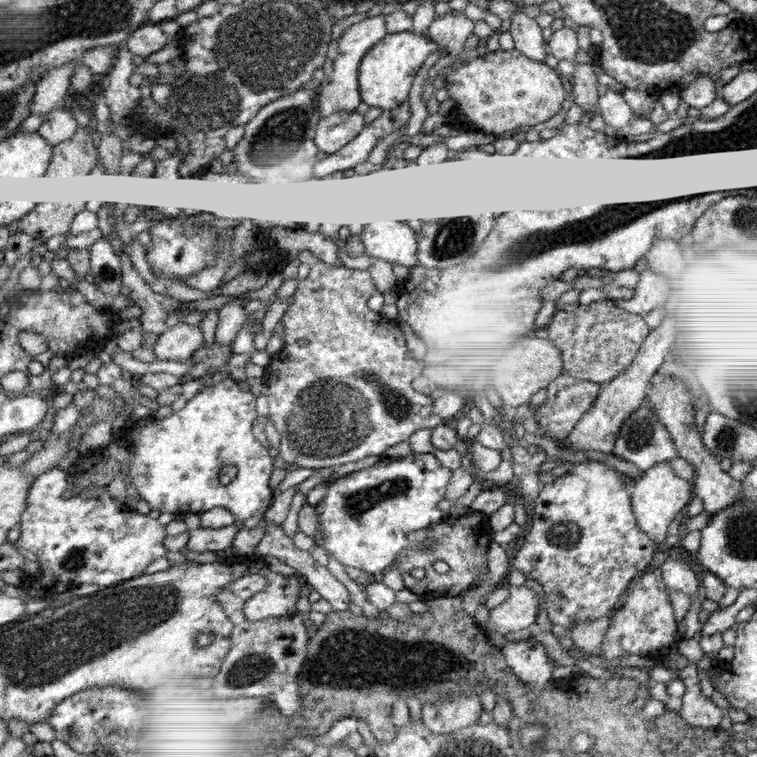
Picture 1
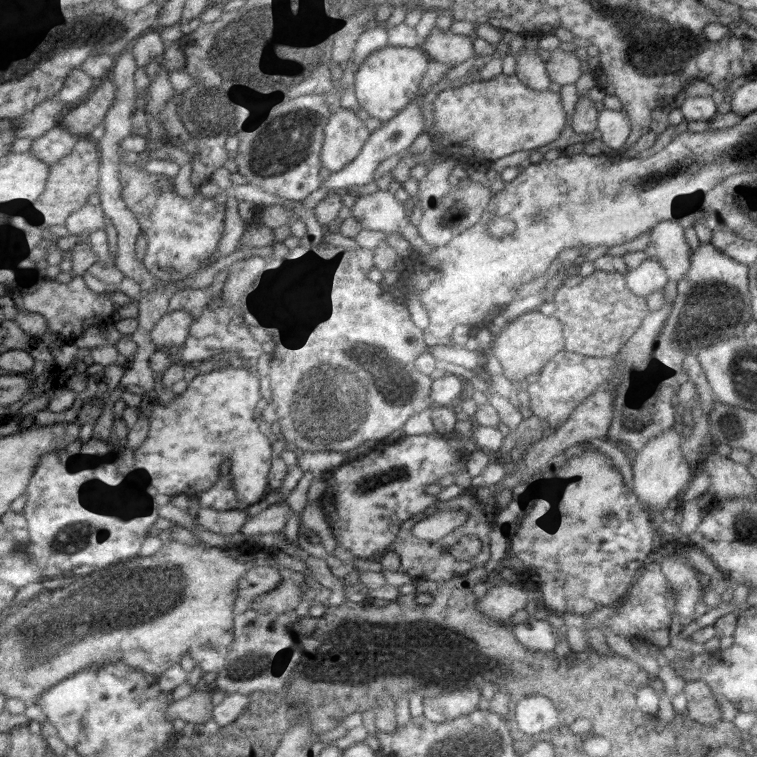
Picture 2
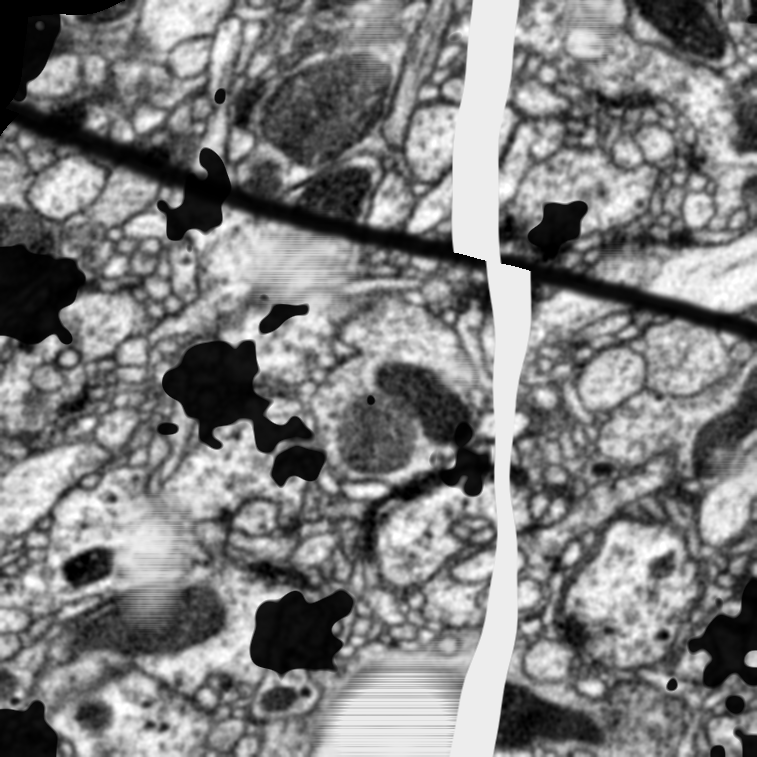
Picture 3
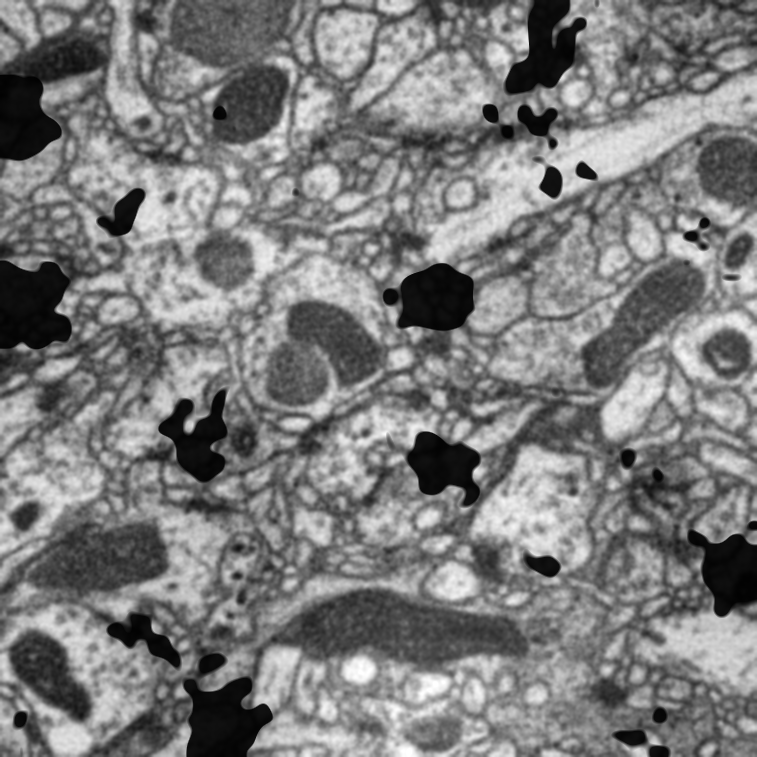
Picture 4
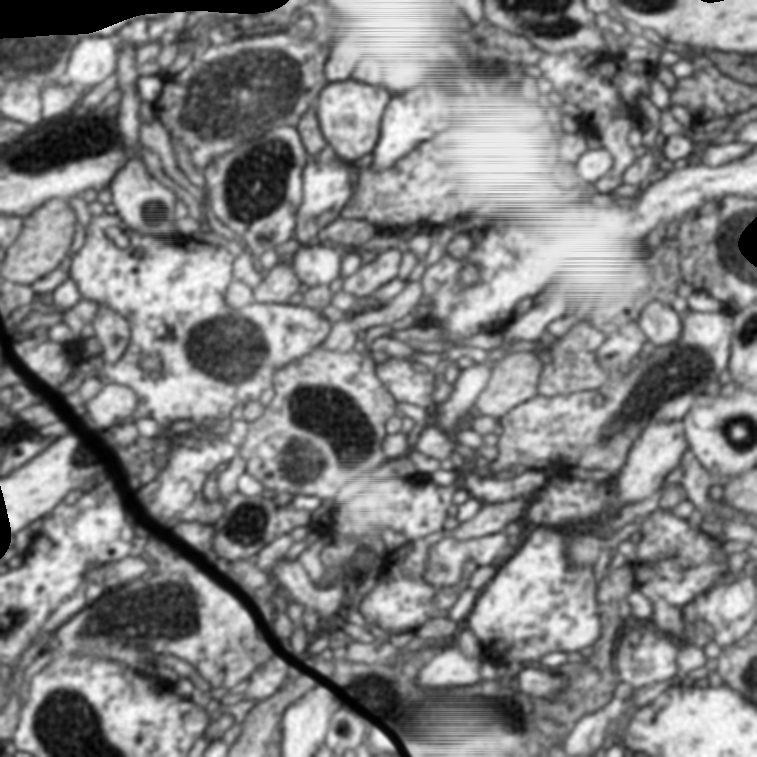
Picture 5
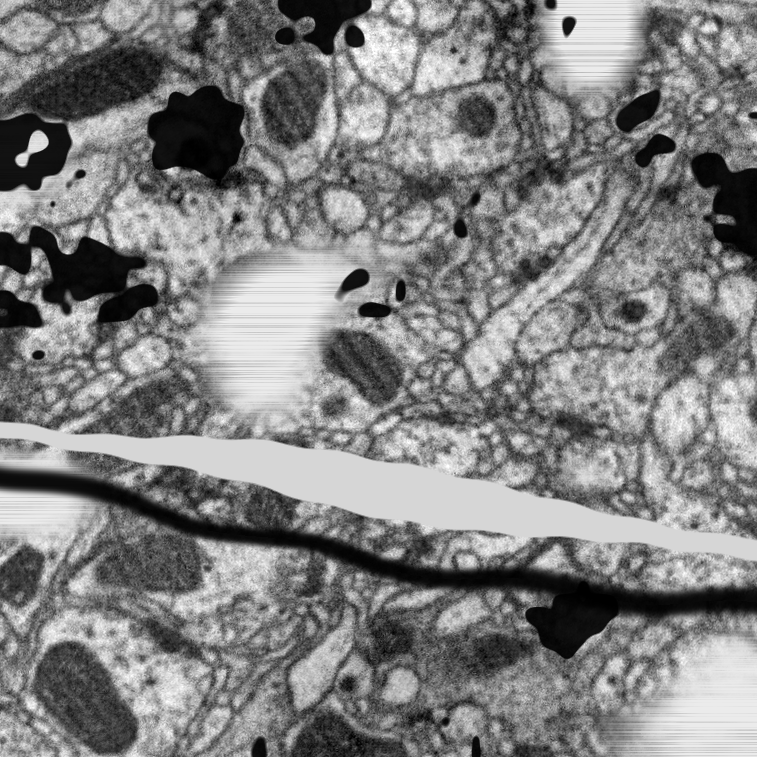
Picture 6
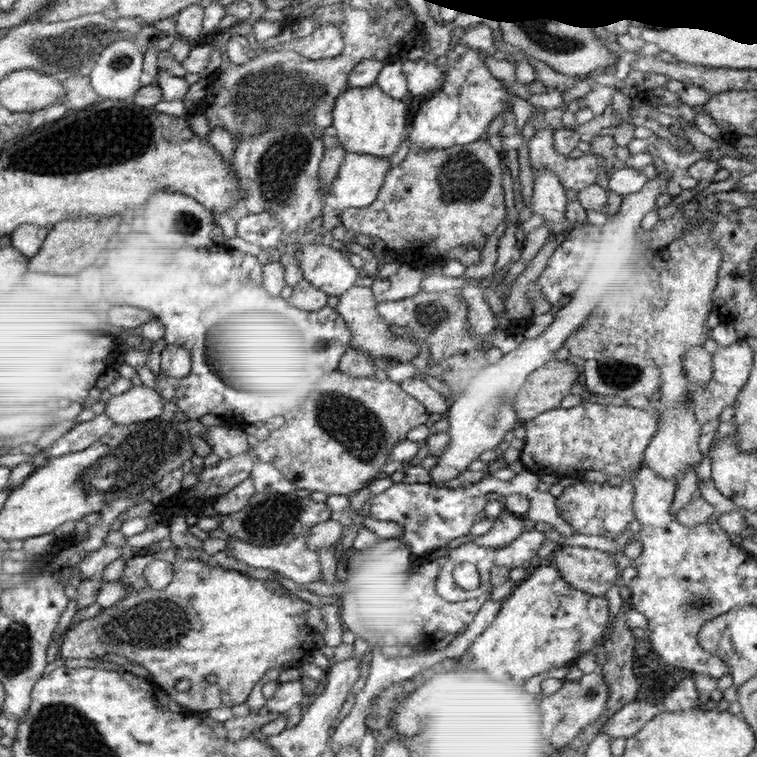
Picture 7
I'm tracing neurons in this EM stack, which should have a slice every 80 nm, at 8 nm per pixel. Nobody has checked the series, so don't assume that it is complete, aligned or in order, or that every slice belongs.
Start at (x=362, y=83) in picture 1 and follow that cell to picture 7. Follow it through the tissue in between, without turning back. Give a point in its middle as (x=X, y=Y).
(x=368, y=122)

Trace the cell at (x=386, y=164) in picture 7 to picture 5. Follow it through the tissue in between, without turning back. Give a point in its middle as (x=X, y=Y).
(x=327, y=183)

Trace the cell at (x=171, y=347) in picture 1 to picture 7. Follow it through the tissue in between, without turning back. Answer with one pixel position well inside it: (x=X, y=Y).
(x=139, y=405)

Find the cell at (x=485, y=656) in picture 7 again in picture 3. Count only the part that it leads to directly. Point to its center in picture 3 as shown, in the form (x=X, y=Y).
(x=626, y=607)

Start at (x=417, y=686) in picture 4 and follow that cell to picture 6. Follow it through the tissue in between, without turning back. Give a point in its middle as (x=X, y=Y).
(x=467, y=722)

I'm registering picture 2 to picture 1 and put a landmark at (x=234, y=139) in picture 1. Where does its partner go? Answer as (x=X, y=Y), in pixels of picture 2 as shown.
(x=234, y=149)

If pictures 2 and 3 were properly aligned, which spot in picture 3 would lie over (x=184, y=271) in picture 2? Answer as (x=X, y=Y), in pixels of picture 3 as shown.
(x=230, y=287)

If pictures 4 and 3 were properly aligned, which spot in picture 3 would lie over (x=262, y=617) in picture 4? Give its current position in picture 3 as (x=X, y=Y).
(x=320, y=684)

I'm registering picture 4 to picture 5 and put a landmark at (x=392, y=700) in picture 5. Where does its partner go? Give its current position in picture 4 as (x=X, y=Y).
(x=385, y=617)

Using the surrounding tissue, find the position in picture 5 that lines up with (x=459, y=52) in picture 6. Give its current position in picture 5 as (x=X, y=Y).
(x=428, y=102)

